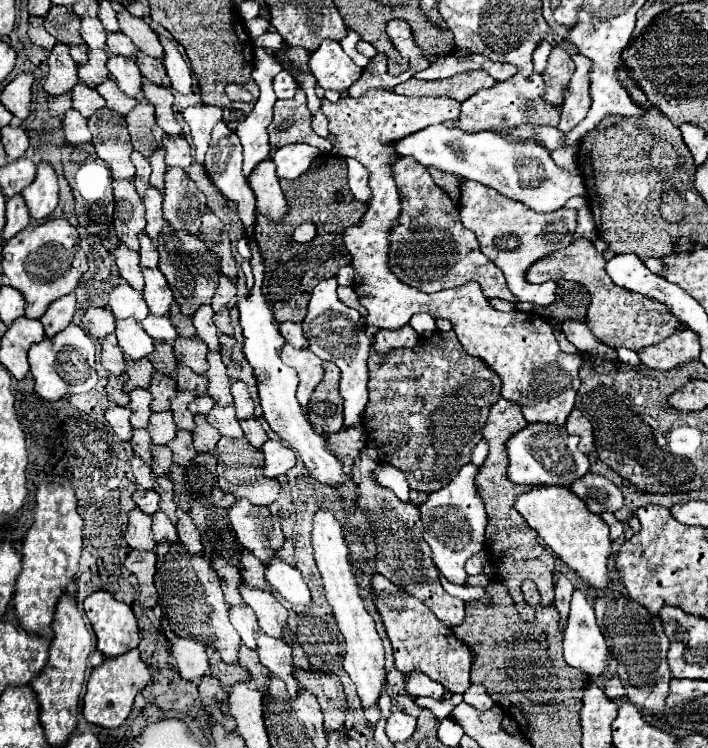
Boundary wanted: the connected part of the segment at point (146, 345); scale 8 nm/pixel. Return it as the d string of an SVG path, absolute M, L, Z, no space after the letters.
M132 318L116 322L116 338L128 360L142 360L154 352L154 340L142 330L142 324L132 322Z

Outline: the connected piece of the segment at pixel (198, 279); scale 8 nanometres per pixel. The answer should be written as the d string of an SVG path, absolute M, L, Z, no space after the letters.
M168 224L160 232L160 242L158 242L158 252L160 252L160 272L166 276L170 290L174 292L174 300L178 302L182 314L194 316L196 310L204 304L212 302L212 296L218 286L220 278L220 258L210 252L204 242L198 236L174 232Z

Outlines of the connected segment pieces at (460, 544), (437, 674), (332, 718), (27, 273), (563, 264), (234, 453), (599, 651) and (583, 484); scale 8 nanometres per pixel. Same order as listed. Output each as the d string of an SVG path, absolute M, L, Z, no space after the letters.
M470 462L462 466L458 476L442 490L432 492L428 502L422 504L422 522L424 522L424 540L432 548L432 560L442 572L442 576L452 584L466 584L464 564L476 552L484 548L484 530L486 530L486 510L484 502L478 498L474 488L474 478L478 468Z
M372 574L372 598L378 614L382 616L386 634L392 642L394 664L402 674L420 670L454 694L468 690L470 686L468 672L472 664L472 654L468 646L464 646L460 640L454 638L450 628L438 622L438 618L422 602L408 596L402 588L398 588L380 574Z
M312 664L308 672L296 668L294 674L296 674L300 688L318 698L318 704L322 706L322 712L324 712L326 732L344 728L348 704L346 704L346 694L344 694L344 686L340 678L332 672L312 670Z
M48 218L46 222L26 228L6 242L2 252L4 276L8 278L10 286L22 292L28 318L40 318L56 298L74 292L80 276L88 270L86 254L78 244L78 230L64 218Z
M586 238L572 242L566 250L560 250L556 254L550 254L548 258L542 258L528 270L528 282L542 284L548 280L572 280L586 286L592 300L586 312L586 324L592 330L592 334L610 348L632 348L634 352L640 352L646 346L654 346L668 336L672 336L676 330L682 328L682 322L670 312L670 308L654 298L648 298L644 294L632 292L628 288L616 286L610 276L606 274L606 258L600 254L594 244Z
M220 438L216 444L216 454L218 454L218 486L222 492L232 494L236 498L246 498L256 506L270 506L278 494L280 494L280 482L266 478L264 476L264 454L256 450L246 438L240 442L230 440L230 438Z
M574 590L572 602L570 602L570 618L568 618L566 632L564 632L564 660L574 668L586 670L586 674L590 674L590 678L598 678L608 666L606 656L608 656L608 646L596 624L594 610L588 604L586 594L582 590Z
M586 474L580 478L580 482L574 482L570 490L586 504L590 512L602 514L602 512L616 512L624 506L622 492L604 476Z

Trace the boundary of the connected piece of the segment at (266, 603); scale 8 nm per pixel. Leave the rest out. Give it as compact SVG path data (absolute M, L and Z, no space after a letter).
M242 586L240 594L242 594L244 602L256 612L262 632L270 634L272 638L282 638L284 628L286 628L286 620L288 620L288 612L278 602L278 598L270 592L256 590L250 586Z

